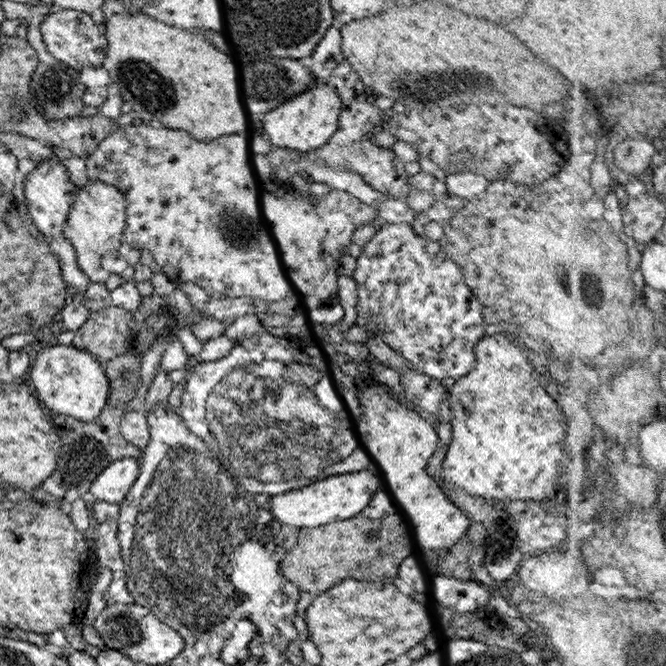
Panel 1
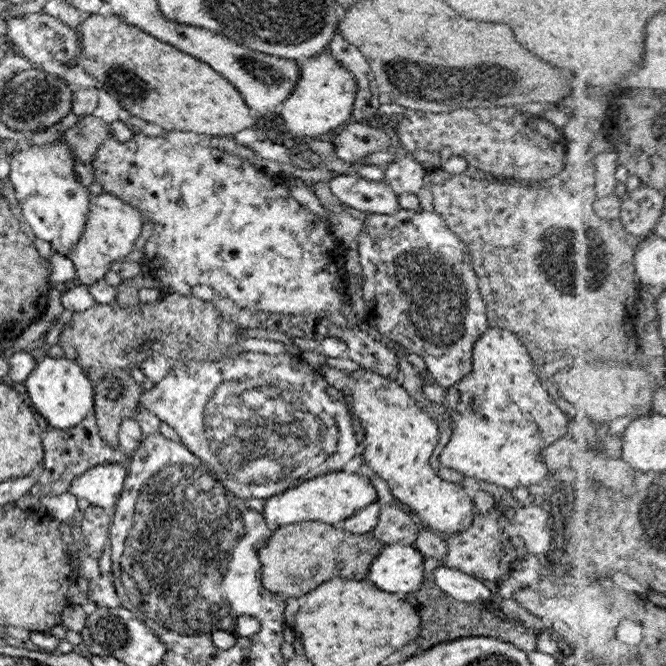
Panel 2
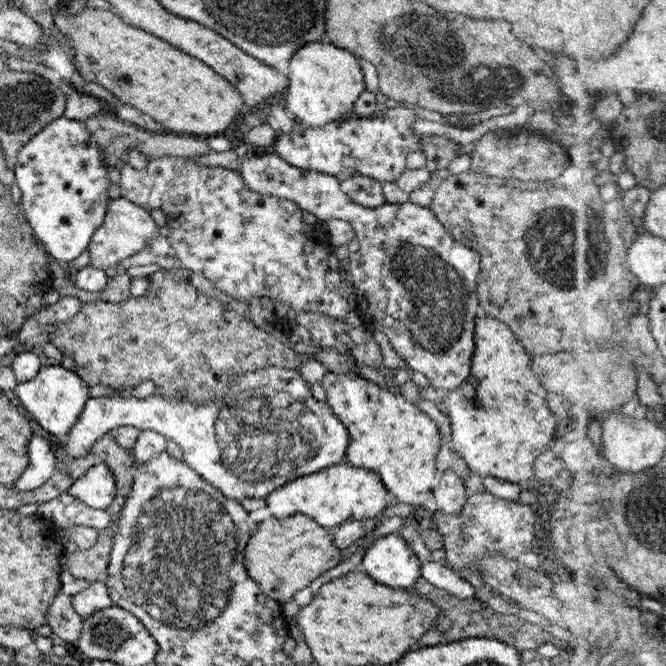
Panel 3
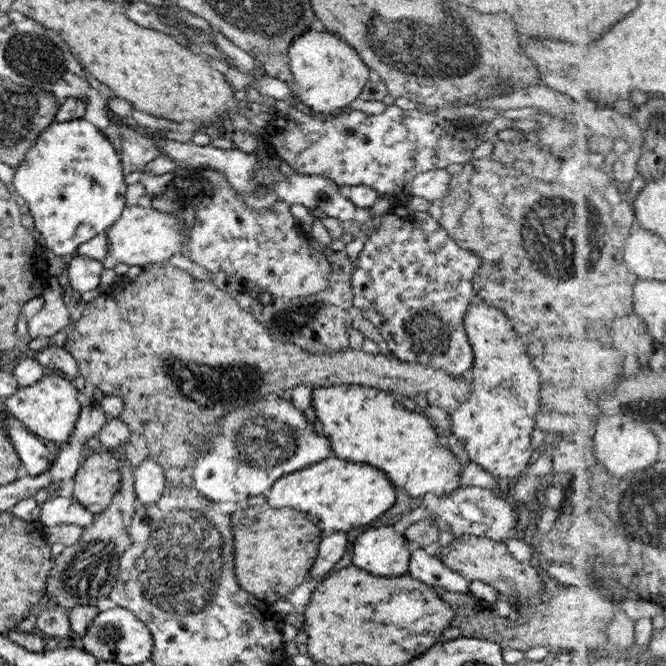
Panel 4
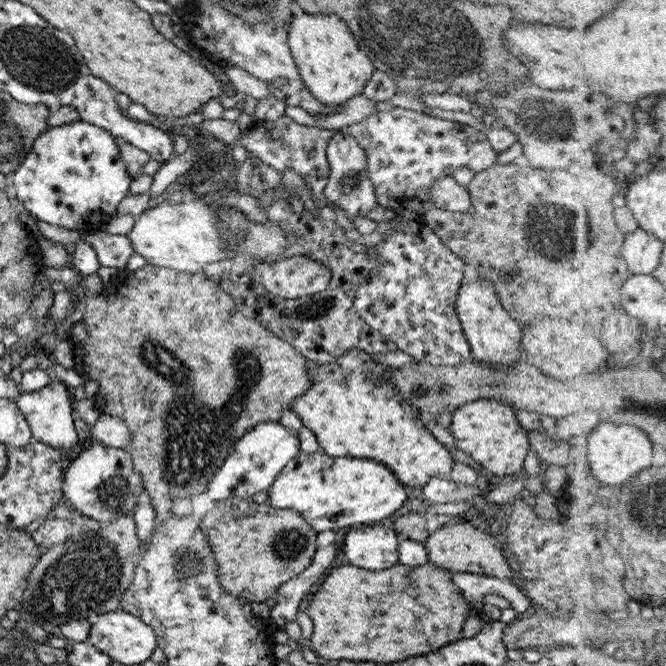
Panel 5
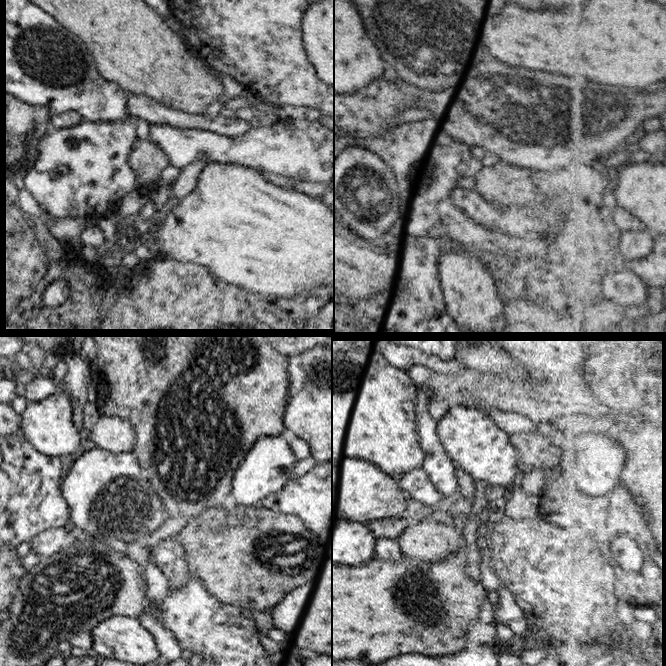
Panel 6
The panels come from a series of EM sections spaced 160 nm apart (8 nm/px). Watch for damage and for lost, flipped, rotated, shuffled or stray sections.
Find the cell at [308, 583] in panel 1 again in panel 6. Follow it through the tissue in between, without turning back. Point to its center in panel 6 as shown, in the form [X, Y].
[247, 556]

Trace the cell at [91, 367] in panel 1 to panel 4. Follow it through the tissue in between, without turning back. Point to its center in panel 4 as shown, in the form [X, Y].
[49, 409]

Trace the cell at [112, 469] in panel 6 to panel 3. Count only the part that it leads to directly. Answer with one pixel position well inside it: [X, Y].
[95, 488]

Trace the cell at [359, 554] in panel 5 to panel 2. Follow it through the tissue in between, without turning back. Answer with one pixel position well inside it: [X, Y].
[396, 569]

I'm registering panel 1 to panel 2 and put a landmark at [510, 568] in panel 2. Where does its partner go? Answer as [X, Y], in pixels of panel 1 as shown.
[497, 573]

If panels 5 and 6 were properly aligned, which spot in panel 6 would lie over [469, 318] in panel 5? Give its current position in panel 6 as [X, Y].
[460, 313]

